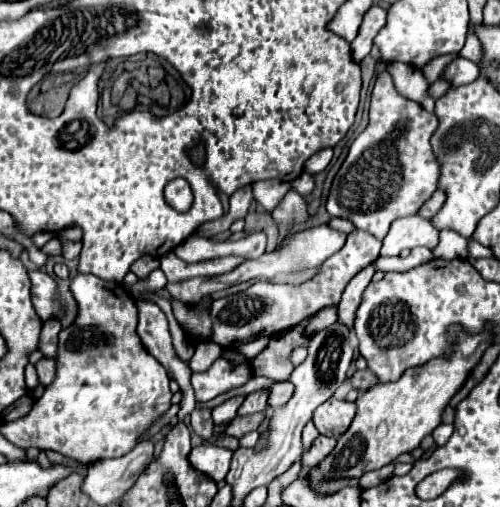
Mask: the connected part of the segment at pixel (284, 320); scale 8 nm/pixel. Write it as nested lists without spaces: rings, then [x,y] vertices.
[[[333,218],[329,222],[331,228],[341,230],[347,236],[345,246],[328,258],[321,266],[321,272],[315,274],[311,280],[303,282],[301,286],[291,284],[269,284],[269,282],[257,282],[251,288],[247,288],[243,294],[233,294],[223,300],[215,300],[211,308],[213,318],[213,342],[217,342],[223,348],[231,348],[241,342],[249,342],[263,334],[277,334],[281,330],[289,330],[297,326],[303,318],[309,314],[325,308],[325,306],[337,306],[341,300],[341,294],[349,280],[361,272],[365,266],[377,260],[381,242],[373,238],[369,232],[355,230],[353,224],[345,218]]]

